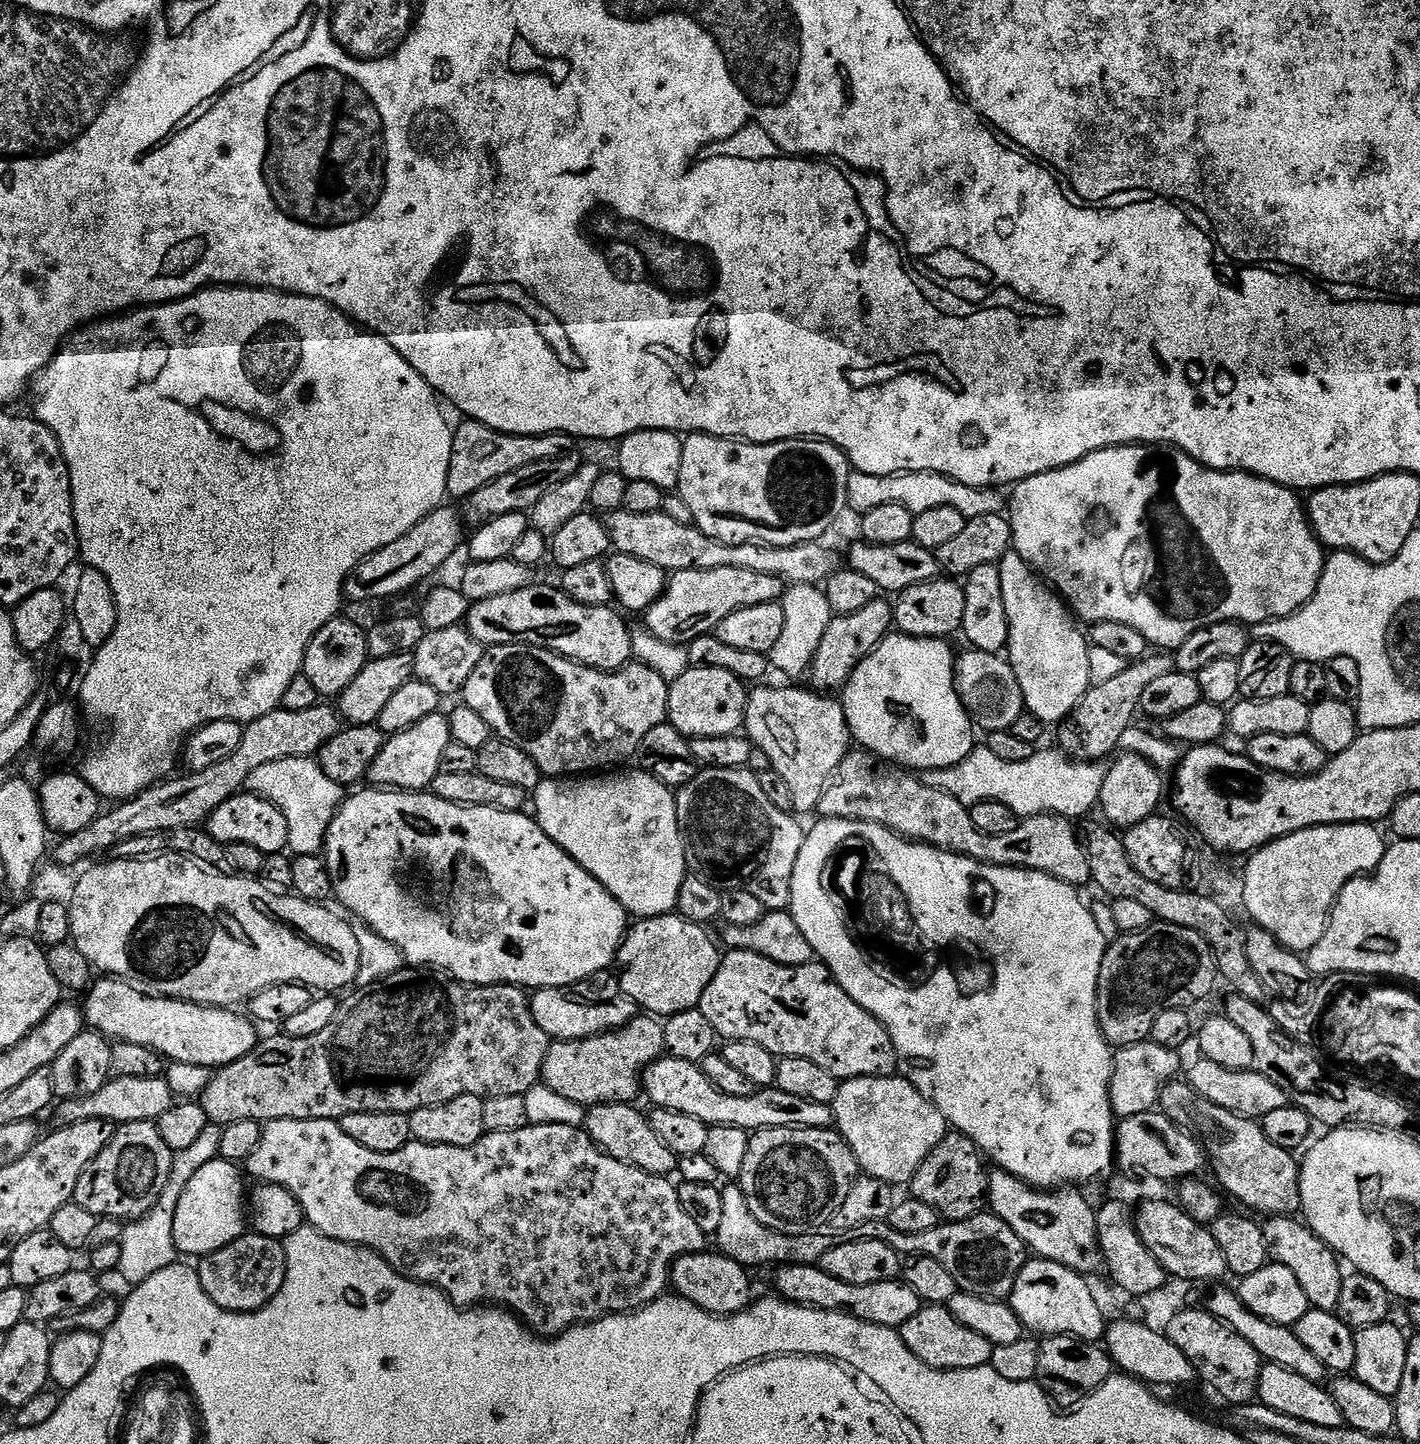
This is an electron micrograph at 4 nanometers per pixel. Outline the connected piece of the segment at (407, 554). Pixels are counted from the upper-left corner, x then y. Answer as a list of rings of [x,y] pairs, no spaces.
[[[448,507],[434,509],[430,515],[422,518],[422,522],[418,522],[418,526],[414,526],[414,530],[402,534],[398,542],[390,542],[390,546],[382,546],[382,550],[367,556],[346,578],[345,597],[354,603],[381,602],[391,596],[400,596],[418,587],[423,580],[430,579],[459,548],[461,551],[466,540],[459,514]]]

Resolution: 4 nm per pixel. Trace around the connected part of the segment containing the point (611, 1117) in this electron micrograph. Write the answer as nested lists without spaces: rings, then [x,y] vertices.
[[[598,1104],[587,1109],[588,1137],[610,1158],[648,1172],[651,1176],[671,1177],[678,1168],[678,1157],[658,1134],[654,1134],[652,1121],[631,1104]]]

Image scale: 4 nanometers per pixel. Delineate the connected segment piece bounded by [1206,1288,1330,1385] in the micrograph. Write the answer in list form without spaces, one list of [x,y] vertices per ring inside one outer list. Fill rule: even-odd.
[[[1228,1288],[1218,1289],[1209,1298],[1206,1308],[1207,1311],[1213,1312],[1221,1322],[1229,1324],[1234,1331],[1242,1334],[1242,1338],[1246,1338],[1246,1342],[1250,1342],[1250,1346],[1254,1346],[1254,1350],[1258,1350],[1261,1361],[1282,1366],[1315,1384],[1323,1385],[1329,1379],[1330,1373],[1326,1365],[1318,1358],[1314,1358],[1314,1354],[1310,1354],[1310,1350],[1306,1350],[1306,1346],[1302,1346],[1302,1342],[1298,1342],[1296,1333],[1291,1327],[1283,1324],[1271,1324],[1266,1318],[1254,1314],[1243,1304],[1233,1289],[1232,1292]]]

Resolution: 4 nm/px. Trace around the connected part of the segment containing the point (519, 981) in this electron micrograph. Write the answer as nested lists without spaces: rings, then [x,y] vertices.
[[[428,790],[371,791],[356,792],[353,796],[351,793],[340,805],[328,827],[322,852],[332,875],[332,891],[335,899],[337,901],[340,899],[342,907],[356,912],[355,919],[359,923],[371,928],[373,932],[386,938],[386,942],[393,944],[409,965],[419,966],[424,970],[439,970],[465,986],[515,984],[525,990],[565,988],[577,984],[580,980],[607,973],[613,967],[616,954],[630,927],[629,912],[604,889],[602,882],[595,880],[573,856],[566,854],[562,846],[558,846],[549,838],[535,819],[523,817],[520,812],[503,812],[486,806],[463,808],[457,804],[442,802],[442,798],[433,796]]]

